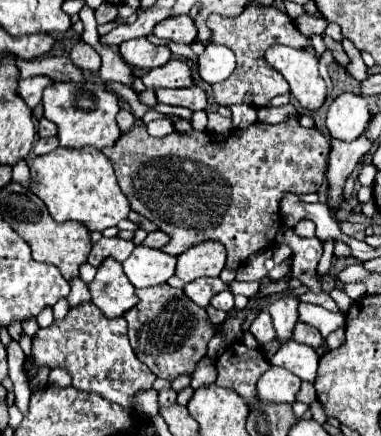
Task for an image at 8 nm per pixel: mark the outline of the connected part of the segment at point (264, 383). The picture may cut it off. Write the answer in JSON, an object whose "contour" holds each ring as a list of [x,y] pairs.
{"contour":[[[270,367],[258,379],[258,397],[268,403],[294,403],[300,391],[300,377],[294,377],[282,367]]]}

